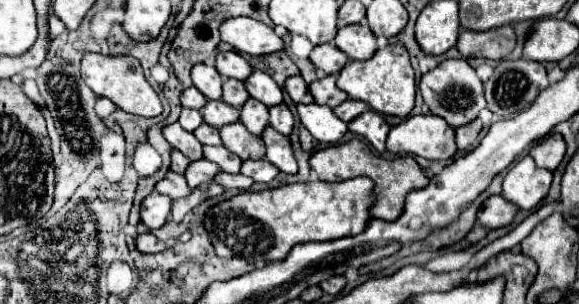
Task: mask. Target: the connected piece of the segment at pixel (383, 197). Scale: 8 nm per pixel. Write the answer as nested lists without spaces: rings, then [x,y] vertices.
[[[354,138],[346,144],[328,146],[324,150],[314,152],[310,156],[310,166],[318,174],[318,178],[324,182],[342,182],[342,180],[350,180],[350,178],[358,178],[358,176],[372,178],[376,184],[376,204],[372,208],[372,216],[380,218],[380,220],[388,220],[388,222],[400,218],[400,214],[404,212],[408,192],[420,190],[430,182],[430,178],[422,172],[422,168],[416,164],[414,158],[398,156],[394,160],[384,160],[384,158],[376,156],[368,148],[368,144],[358,138]]]

